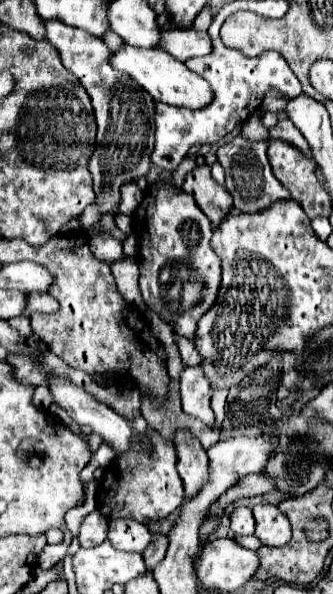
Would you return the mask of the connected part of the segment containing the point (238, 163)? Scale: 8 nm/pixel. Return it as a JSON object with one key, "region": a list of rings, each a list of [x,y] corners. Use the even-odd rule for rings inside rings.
{"region":[[[231,141],[217,149],[217,161],[223,165],[225,175],[227,175],[225,189],[231,193],[235,209],[239,209],[243,213],[255,213],[255,211],[269,207],[271,203],[279,201],[279,199],[291,197],[289,191],[275,179],[275,175],[271,171],[271,165],[267,159],[267,149],[269,149],[269,145],[265,141],[259,141],[257,145],[233,145],[233,141]]]}

